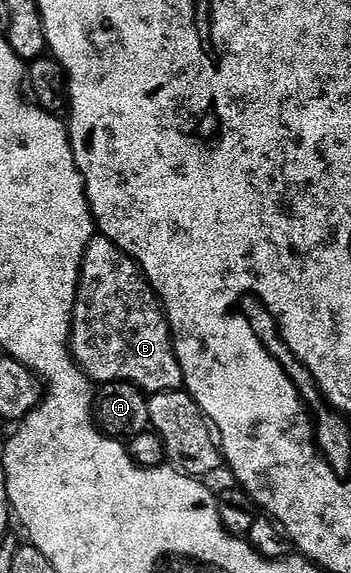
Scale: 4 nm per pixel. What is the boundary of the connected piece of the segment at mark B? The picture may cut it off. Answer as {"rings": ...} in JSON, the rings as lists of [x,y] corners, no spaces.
{"rings":[[[101,233],[95,234],[94,239],[88,241],[88,249],[82,258],[74,302],[74,326],[70,329],[70,354],[79,369],[95,385],[124,381],[136,385],[147,396],[161,391],[177,391],[183,386],[182,370],[174,352],[174,340],[170,337],[166,312],[162,310],[157,295],[134,259],[124,254],[107,235]]]}

